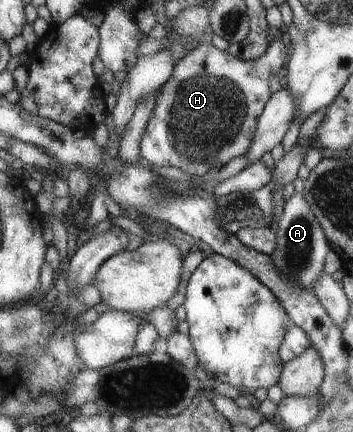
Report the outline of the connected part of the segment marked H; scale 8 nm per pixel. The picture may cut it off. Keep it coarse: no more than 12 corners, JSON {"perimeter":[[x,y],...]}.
{"perimeter":[[208,39],[174,64],[139,145],[201,176],[244,156],[288,47]]}

